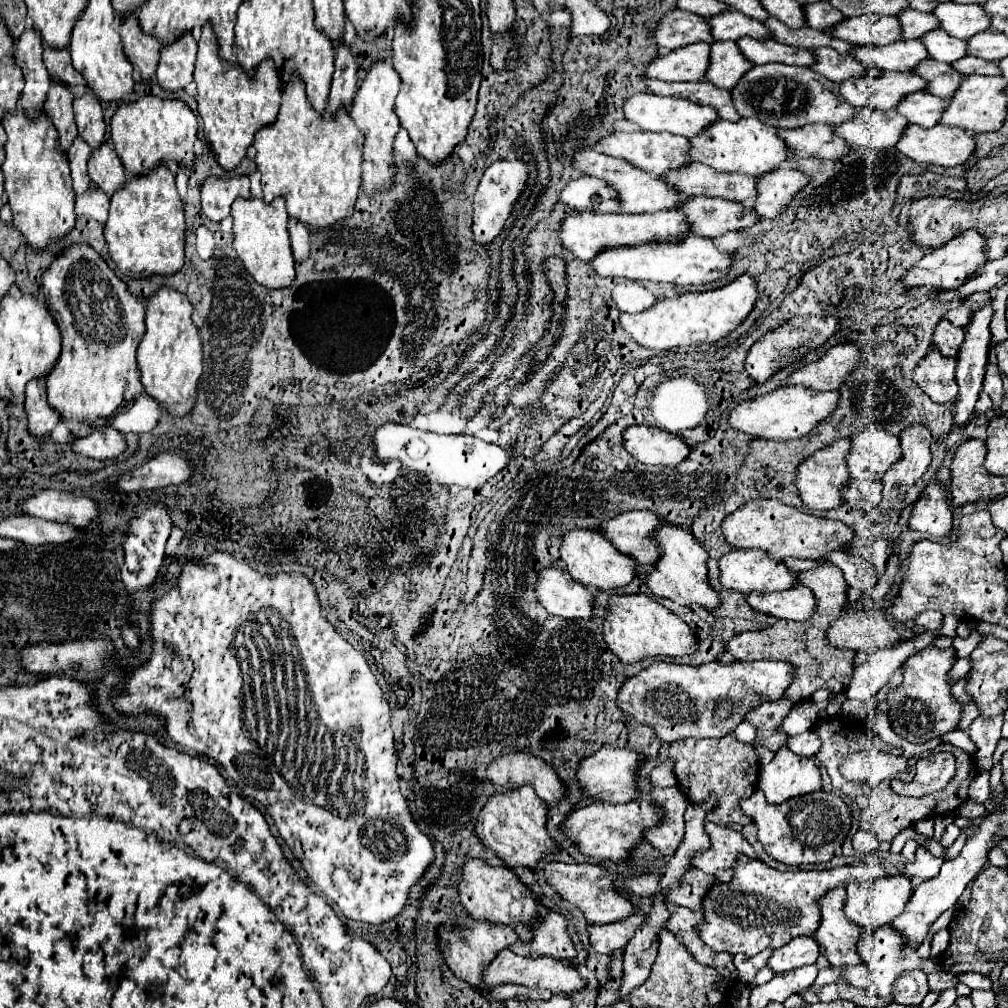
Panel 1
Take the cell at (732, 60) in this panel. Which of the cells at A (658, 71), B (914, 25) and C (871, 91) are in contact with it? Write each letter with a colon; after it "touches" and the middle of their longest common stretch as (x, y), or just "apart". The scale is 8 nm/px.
A: touches (708, 61)
B: apart
C: apart

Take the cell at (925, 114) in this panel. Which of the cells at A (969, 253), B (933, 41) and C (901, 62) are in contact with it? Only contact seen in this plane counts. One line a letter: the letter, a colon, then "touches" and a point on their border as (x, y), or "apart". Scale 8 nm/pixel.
A: apart
B: apart
C: apart

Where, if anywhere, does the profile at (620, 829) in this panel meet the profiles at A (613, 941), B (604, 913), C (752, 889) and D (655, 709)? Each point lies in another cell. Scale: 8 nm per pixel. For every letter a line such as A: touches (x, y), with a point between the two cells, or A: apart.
A: apart
B: touches (596, 862)
C: apart
D: apart

